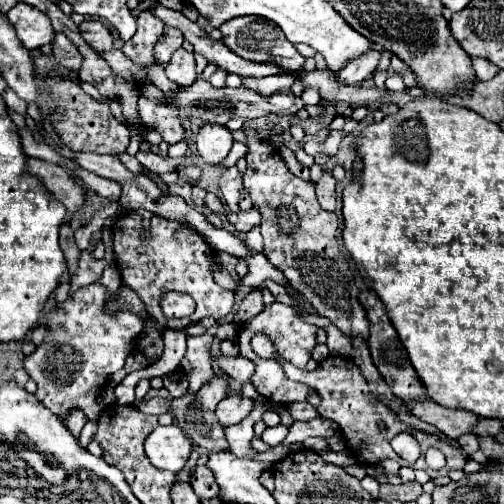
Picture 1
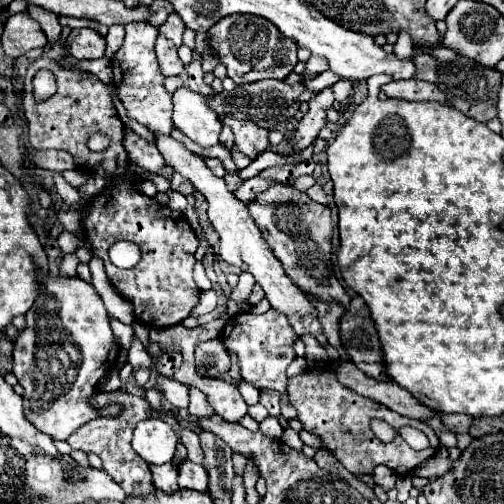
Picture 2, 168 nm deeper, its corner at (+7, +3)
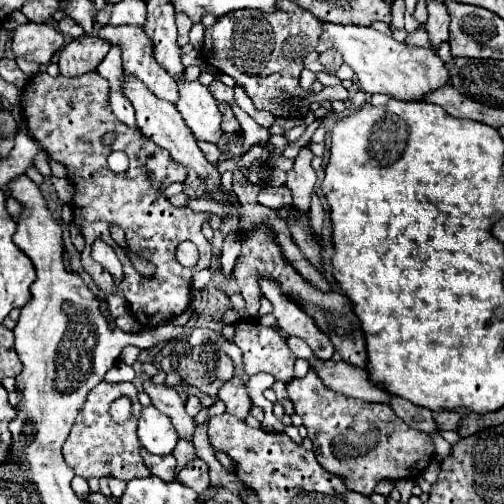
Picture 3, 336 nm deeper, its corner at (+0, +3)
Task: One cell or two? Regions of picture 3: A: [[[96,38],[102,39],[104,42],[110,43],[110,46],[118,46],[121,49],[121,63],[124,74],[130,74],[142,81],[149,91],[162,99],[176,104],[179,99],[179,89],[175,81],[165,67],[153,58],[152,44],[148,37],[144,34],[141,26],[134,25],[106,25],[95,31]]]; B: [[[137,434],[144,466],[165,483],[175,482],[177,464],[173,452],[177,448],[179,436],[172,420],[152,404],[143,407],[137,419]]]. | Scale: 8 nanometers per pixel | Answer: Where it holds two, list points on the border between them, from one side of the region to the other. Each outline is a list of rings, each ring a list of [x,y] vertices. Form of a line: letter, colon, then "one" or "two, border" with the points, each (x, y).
A: one
B: two, border (141, 448), (143, 447), (156, 454), (172, 454)

